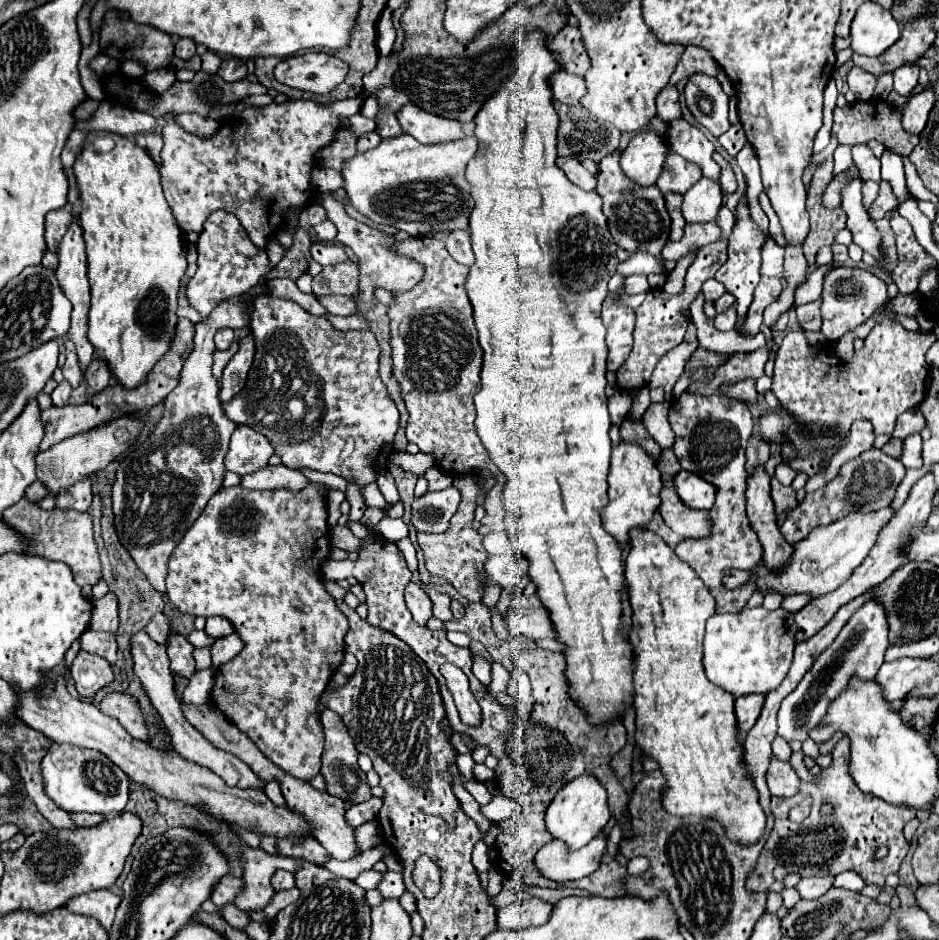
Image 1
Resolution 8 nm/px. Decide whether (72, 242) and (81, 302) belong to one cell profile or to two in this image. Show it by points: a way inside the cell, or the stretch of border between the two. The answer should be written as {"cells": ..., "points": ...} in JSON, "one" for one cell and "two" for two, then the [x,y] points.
{"cells":"one","points":[[72,271]]}

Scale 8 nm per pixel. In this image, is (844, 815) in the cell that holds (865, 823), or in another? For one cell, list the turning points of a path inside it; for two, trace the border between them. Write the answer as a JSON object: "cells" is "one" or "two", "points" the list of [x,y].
{"cells":"one","points":[[854,822]]}

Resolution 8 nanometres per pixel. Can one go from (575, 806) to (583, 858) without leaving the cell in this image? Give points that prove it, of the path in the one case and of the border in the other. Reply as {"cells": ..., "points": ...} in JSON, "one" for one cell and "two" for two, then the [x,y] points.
{"cells":"two","points":[[553,839],[563,841],[570,851],[577,851],[584,847],[584,845],[589,845],[589,842],[593,841],[594,837],[597,837],[602,832]]}

